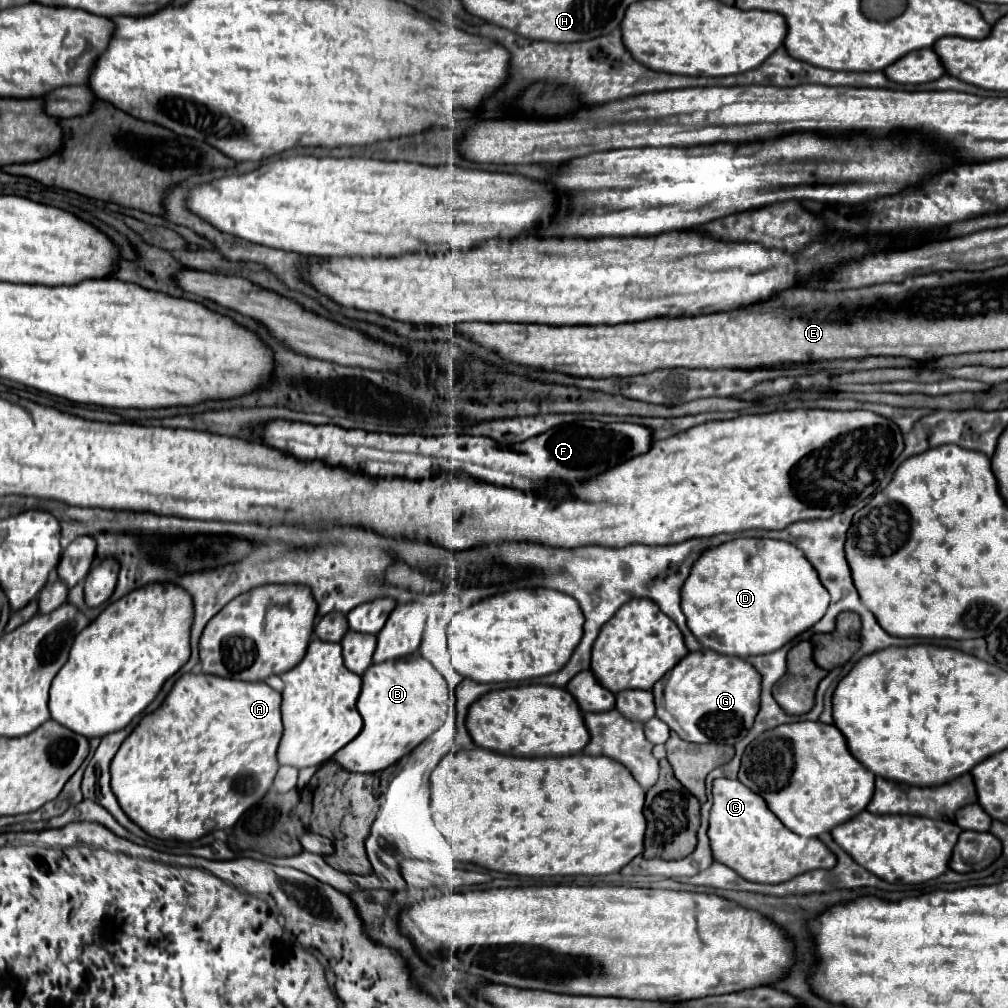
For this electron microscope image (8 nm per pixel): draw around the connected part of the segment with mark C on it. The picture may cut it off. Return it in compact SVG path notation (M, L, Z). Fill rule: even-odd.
M718 778L712 796L714 804L710 810L708 836L714 860L732 868L744 880L780 884L816 868L836 866L836 856L818 838L802 838L784 828L784 824L770 812L764 798L754 794L740 780Z

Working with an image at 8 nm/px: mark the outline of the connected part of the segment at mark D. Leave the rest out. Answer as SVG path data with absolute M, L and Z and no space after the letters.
M736 538L716 548L706 550L692 566L688 580L682 586L682 610L688 628L710 648L728 656L756 656L780 650L784 644L806 632L828 610L830 594L822 586L814 566L804 558L804 552L790 542L770 538Z

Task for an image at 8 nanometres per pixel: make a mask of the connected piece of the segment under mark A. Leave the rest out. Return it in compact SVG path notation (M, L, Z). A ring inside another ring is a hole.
M182 674L170 694L166 696L166 700L150 714L146 714L140 724L132 730L132 734L126 738L126 742L120 746L120 750L116 752L116 758L110 762L110 786L112 792L116 794L118 800L122 800L120 808L124 810L124 814L136 824L140 826L146 834L160 838L160 840L184 840L184 842L192 842L202 838L204 834L212 832L212 830L222 830L222 828L230 828L238 822L238 818L256 802L262 800L262 796L270 790L272 780L276 776L278 770L278 760L276 760L276 750L278 750L278 742L282 738L282 720L280 720L280 692L272 690L268 684L264 682L242 682L242 680L226 680L220 676L208 676L208 674Z

